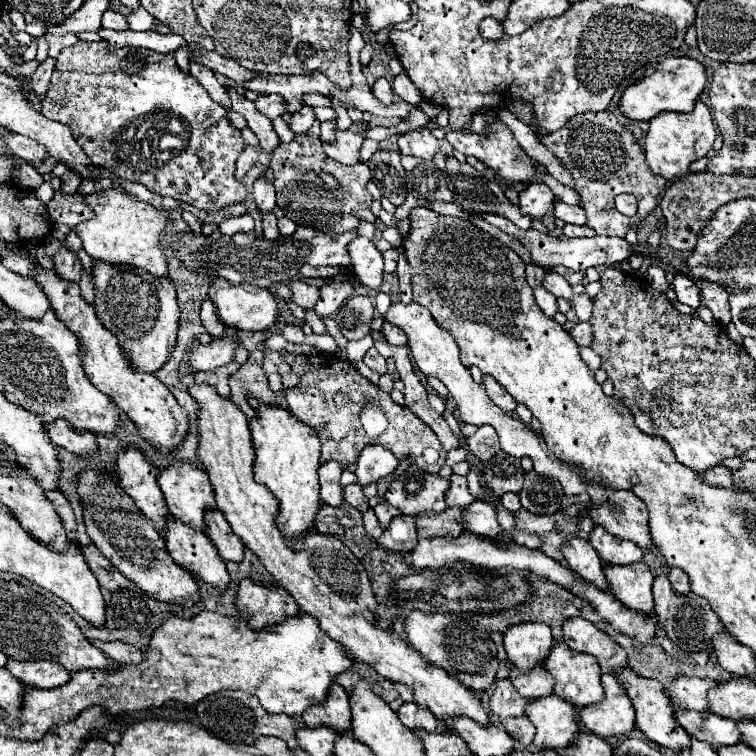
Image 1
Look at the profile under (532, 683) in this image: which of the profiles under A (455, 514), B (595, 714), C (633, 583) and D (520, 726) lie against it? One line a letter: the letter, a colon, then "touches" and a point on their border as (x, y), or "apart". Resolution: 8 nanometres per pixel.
A: apart
B: apart
C: apart
D: apart

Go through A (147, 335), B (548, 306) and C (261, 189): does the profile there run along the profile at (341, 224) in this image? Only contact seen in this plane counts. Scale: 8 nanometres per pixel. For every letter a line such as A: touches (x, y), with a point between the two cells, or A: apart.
A: apart
B: apart
C: touches (275, 192)

